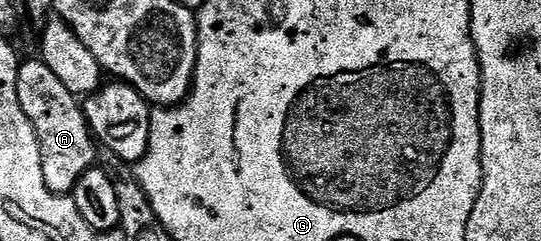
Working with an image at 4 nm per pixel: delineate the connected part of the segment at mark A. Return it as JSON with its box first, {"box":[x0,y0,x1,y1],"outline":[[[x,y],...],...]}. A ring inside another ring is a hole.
{"box":[16,57,96,196],"outline":[[[38,57],[27,63],[26,60],[19,62],[16,93],[20,109],[24,109],[24,117],[28,117],[38,138],[38,156],[46,188],[53,195],[69,196],[76,181],[80,181],[82,174],[96,163],[96,140],[90,133],[90,126],[86,124],[82,103],[72,93],[68,93],[68,89],[64,89],[60,77],[56,77],[56,73],[52,73],[52,69],[48,69],[48,65]]]}

